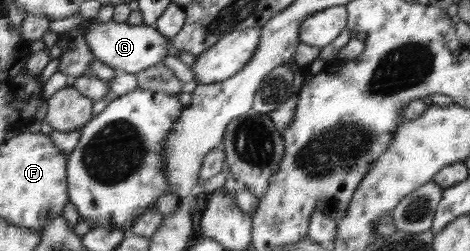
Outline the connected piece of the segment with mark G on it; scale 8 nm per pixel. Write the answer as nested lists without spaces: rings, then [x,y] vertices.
[[[96,19],[85,20],[80,24],[84,29],[86,43],[94,52],[94,56],[104,64],[115,68],[122,68],[124,72],[136,74],[146,68],[154,67],[154,64],[164,62],[168,56],[168,42],[171,37],[158,31],[150,25],[131,25],[120,22],[97,22]]]

